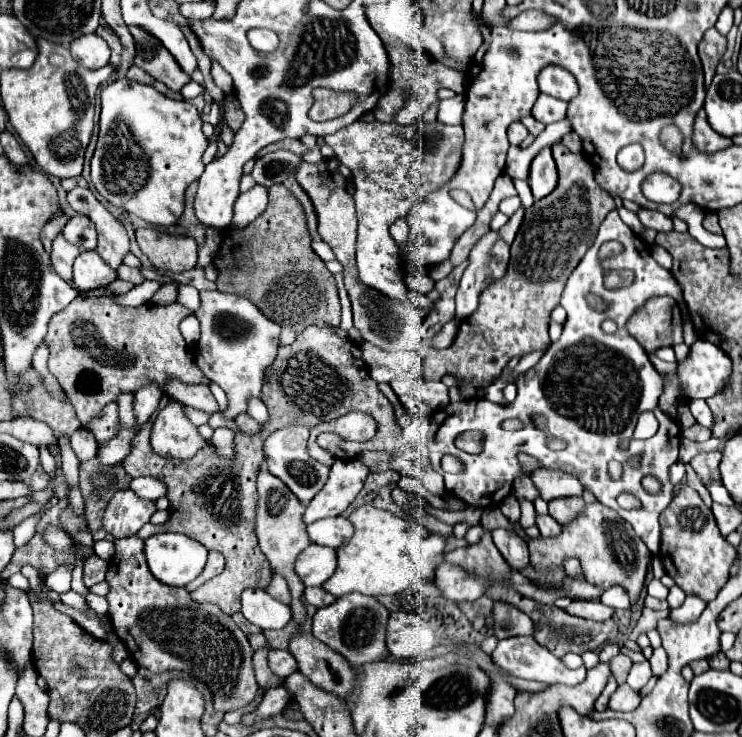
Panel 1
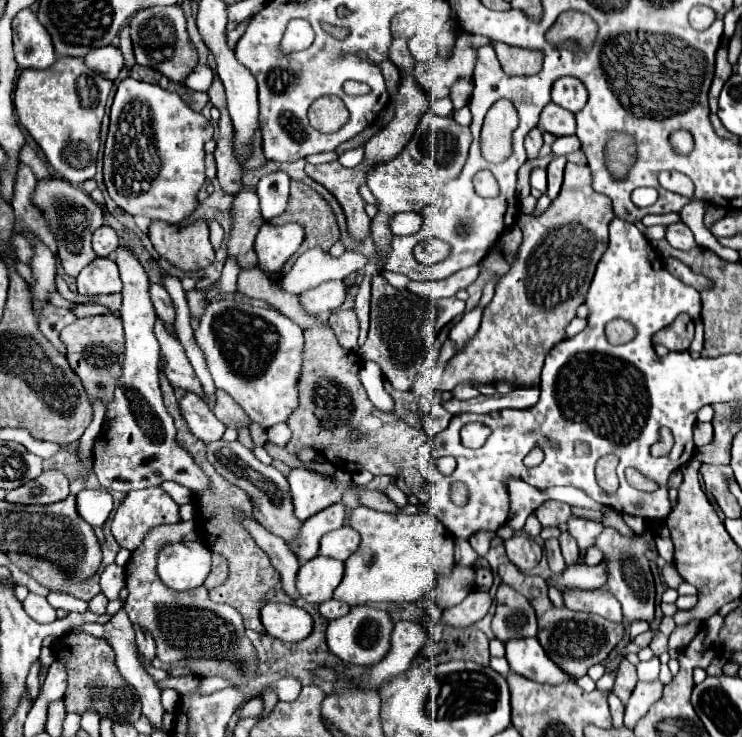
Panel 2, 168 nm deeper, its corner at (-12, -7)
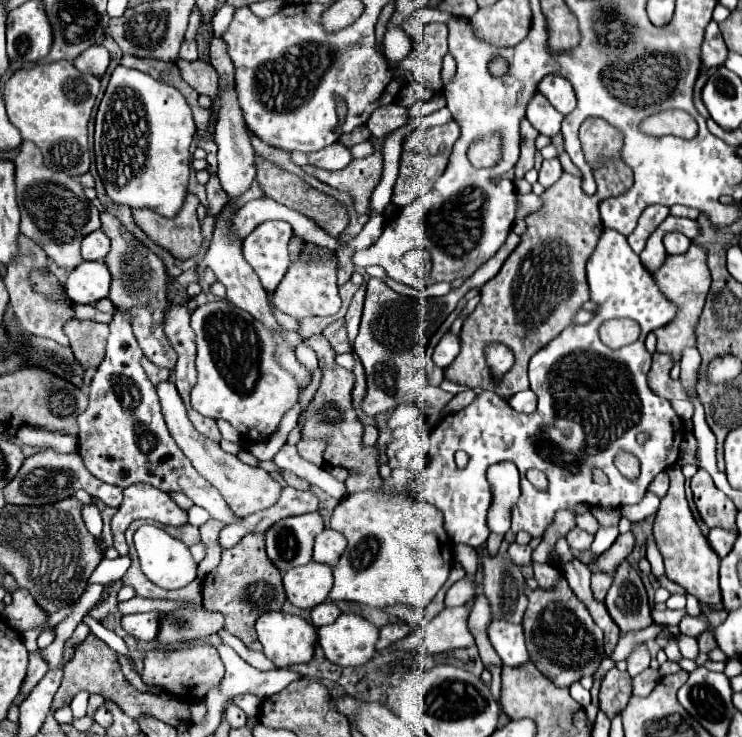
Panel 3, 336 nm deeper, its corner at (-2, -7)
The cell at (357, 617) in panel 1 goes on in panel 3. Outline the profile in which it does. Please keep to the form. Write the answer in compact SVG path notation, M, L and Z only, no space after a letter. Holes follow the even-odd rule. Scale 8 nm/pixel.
M340 614L330 626L318 628L324 656L338 666L362 666L374 654L378 628L358 614Z

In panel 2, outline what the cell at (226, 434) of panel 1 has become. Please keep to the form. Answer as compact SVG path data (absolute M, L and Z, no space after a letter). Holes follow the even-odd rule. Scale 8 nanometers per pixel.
M220 438L216 442L206 444L206 458L222 478L236 484L238 488L242 488L248 494L252 508L254 508L252 514L260 524L264 524L264 528L272 530L272 534L284 538L286 542L290 542L298 534L302 522L296 516L292 516L290 486L288 486L286 476L280 470L276 470L274 466L266 466L260 460L256 460L256 456L246 446L242 446L238 440L226 442Z

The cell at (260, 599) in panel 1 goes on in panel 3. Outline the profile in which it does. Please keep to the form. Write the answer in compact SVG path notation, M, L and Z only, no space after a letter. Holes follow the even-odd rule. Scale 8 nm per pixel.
M266 612L256 620L264 654L278 666L308 662L314 652L316 628L304 618L286 612Z

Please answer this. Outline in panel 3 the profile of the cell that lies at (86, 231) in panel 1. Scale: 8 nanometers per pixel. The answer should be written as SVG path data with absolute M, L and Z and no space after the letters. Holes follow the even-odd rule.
M96 230L82 240L82 258L84 260L104 260L108 250L110 250L110 238L102 230Z

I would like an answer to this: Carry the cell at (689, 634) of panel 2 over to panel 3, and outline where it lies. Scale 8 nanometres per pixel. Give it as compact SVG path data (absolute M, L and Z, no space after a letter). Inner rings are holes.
M670 636L668 644L664 646L664 652L666 652L668 660L672 660L672 662L678 662L678 660L682 658L682 654L680 654L680 648L678 648L678 640L676 640L676 636Z

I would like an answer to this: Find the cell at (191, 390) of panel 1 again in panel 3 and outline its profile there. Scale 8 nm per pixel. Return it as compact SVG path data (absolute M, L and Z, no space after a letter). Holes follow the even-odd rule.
M102 212L100 220L102 220L102 232L112 242L112 248L110 248L108 256L104 258L104 262L106 262L106 266L110 268L110 274L112 274L112 286L110 286L108 296L116 304L116 308L128 310L132 314L134 336L136 336L144 356L160 368L174 370L176 352L170 346L170 342L168 342L168 338L164 336L164 330L162 330L162 314L164 314L166 304L168 304L168 298L166 298L166 268L154 252L150 252L142 242L138 242L134 238L134 234L128 232L118 222L118 218L114 218L108 212Z

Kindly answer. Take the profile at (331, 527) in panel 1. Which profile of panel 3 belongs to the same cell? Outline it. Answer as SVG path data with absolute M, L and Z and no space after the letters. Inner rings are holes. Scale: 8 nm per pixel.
M326 528L314 540L314 556L312 556L312 560L328 564L328 566L336 566L338 558L346 550L346 544L348 542L346 542L344 534L336 532L332 528Z

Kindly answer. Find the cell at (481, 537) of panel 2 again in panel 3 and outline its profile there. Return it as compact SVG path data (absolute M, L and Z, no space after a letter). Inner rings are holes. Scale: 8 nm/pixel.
M458 544L456 546L456 560L464 566L464 570L468 574L476 574L476 568L478 568L478 552L476 552L476 548L466 546L466 544Z

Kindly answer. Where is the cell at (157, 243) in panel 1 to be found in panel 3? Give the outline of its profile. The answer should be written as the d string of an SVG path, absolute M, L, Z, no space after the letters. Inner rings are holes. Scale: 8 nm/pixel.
M188 194L184 206L174 218L158 216L152 210L134 210L132 214L136 224L154 244L168 250L178 260L190 260L202 248L202 234L200 222L196 218L196 208L198 198L194 194Z

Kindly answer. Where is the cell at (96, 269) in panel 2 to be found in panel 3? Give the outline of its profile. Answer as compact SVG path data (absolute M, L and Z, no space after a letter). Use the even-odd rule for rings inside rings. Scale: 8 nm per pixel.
M82 262L74 268L64 284L66 294L76 304L94 304L108 296L110 272L104 262Z

